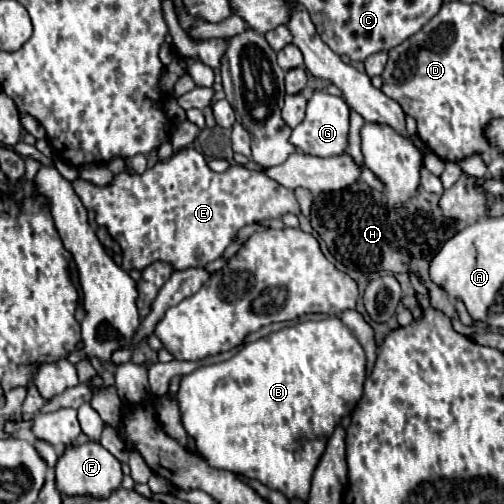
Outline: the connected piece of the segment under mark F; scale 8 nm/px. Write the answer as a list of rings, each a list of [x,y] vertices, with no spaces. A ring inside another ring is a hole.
[[[86,441],[82,445],[70,445],[70,447],[66,447],[64,453],[58,457],[58,463],[56,463],[54,471],[56,471],[56,489],[62,495],[108,497],[122,483],[120,461],[108,449],[104,449],[96,441]]]

